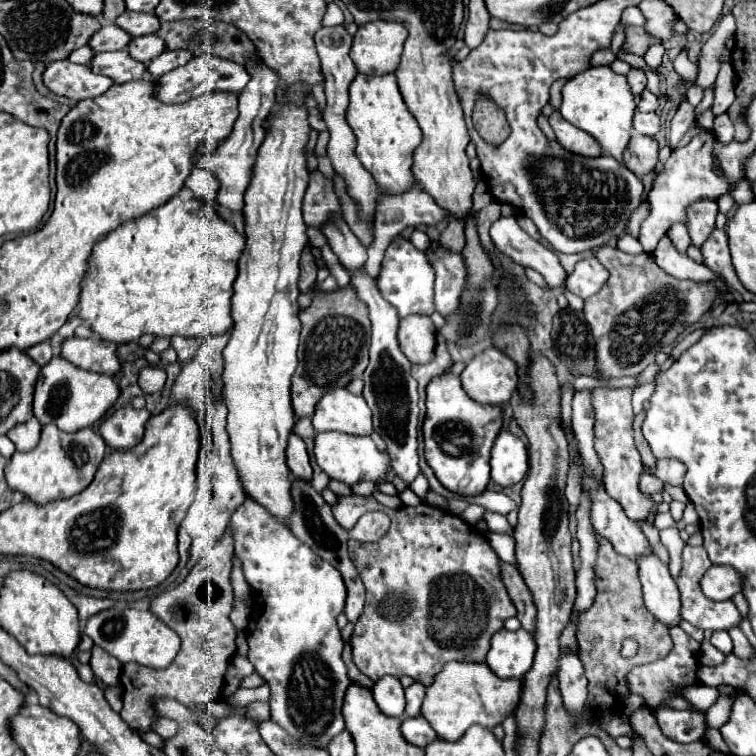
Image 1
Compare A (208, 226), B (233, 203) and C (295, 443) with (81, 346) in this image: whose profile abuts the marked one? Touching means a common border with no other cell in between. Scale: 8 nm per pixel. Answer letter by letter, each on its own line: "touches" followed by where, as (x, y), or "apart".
A: touches (104, 339)
B: apart
C: apart

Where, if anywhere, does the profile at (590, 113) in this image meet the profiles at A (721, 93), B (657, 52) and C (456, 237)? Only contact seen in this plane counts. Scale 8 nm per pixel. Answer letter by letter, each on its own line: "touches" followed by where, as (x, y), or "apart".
A: apart
B: apart
C: apart

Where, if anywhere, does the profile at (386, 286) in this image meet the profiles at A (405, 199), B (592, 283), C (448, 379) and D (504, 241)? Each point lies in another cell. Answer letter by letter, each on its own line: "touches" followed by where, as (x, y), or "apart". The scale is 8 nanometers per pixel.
A: touches (384, 253)
B: apart
C: apart
D: apart

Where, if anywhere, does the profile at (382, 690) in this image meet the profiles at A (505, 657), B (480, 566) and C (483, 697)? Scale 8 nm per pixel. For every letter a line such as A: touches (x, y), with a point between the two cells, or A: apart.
A: apart
B: touches (387, 674)
C: apart

